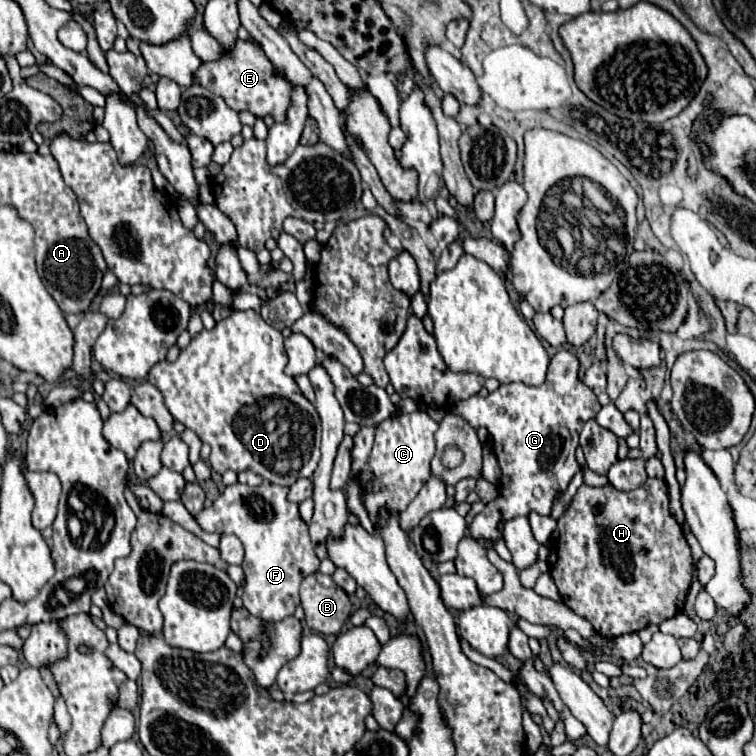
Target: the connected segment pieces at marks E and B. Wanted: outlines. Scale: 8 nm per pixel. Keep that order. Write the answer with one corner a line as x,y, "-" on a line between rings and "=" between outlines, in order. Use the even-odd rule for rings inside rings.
236,40
230,52
216,62
202,62
196,70
196,82
208,88
212,94
218,94
226,100
230,108
236,112
248,110
250,114
264,118
266,114
274,118
274,122
284,120
290,104
292,104
292,84
284,76
276,76
274,64
264,56
264,50
252,40
=
314,572
300,584
306,624
322,634
338,634
352,612
346,592
330,576

